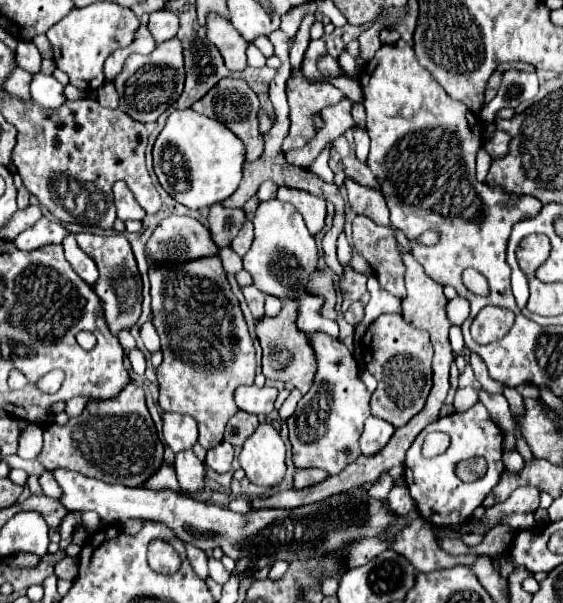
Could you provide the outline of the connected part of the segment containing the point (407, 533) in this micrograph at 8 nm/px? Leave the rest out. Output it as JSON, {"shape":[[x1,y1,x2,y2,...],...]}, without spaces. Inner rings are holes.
{"shape":[[415,518,409,526,405,526,397,538,391,542,389,550,395,550,399,554,403,554,411,566,415,566,417,572,431,572,431,570,439,570,439,568,451,568,457,564,465,564,471,566,471,562,475,562,475,558,479,558,479,554,447,554,433,530,431,524,425,522,423,518]]}

